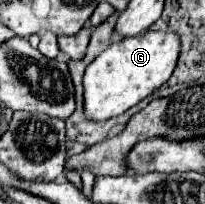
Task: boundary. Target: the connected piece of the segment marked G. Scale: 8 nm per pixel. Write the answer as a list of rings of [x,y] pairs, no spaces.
[[[145,31],[111,43],[95,57],[83,75],[83,113],[91,121],[105,121],[123,115],[141,99],[159,89],[173,73],[179,57],[179,37],[171,31]]]

